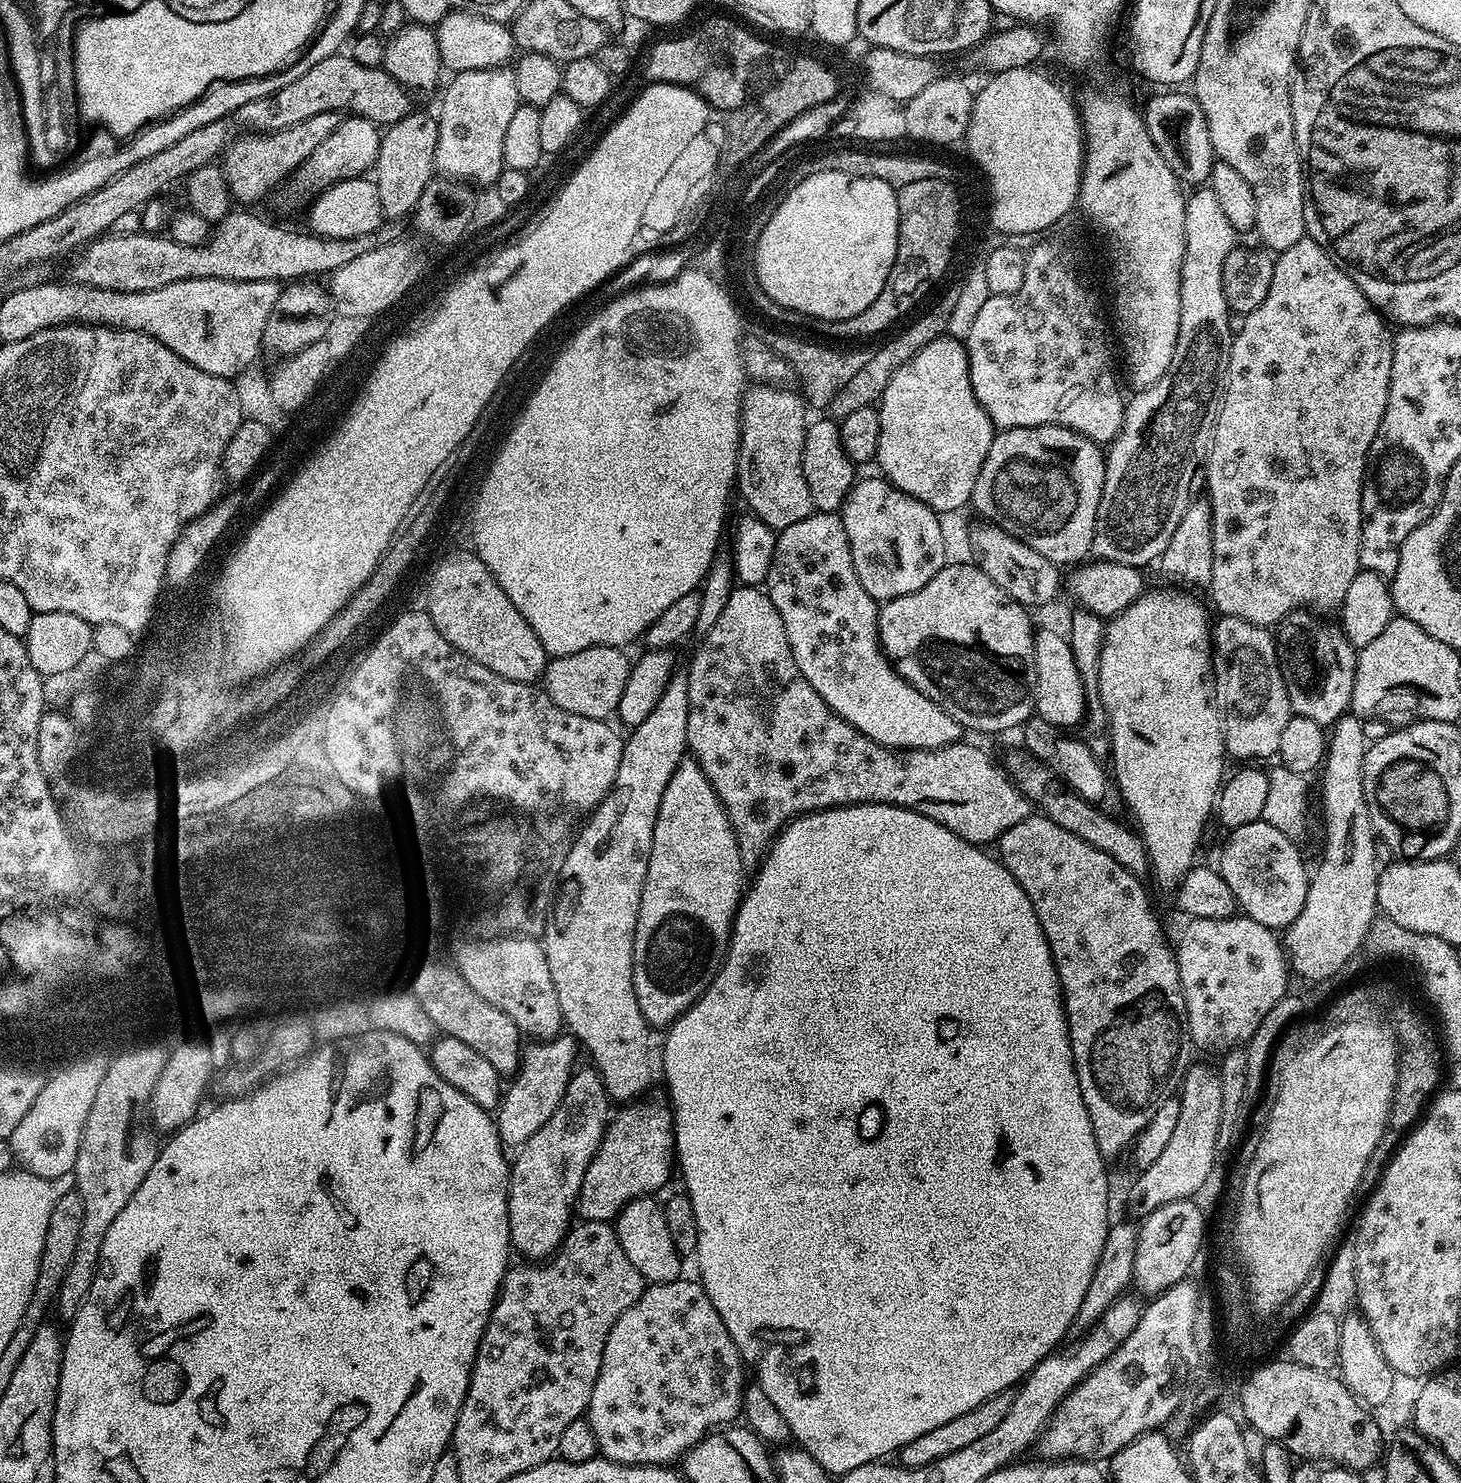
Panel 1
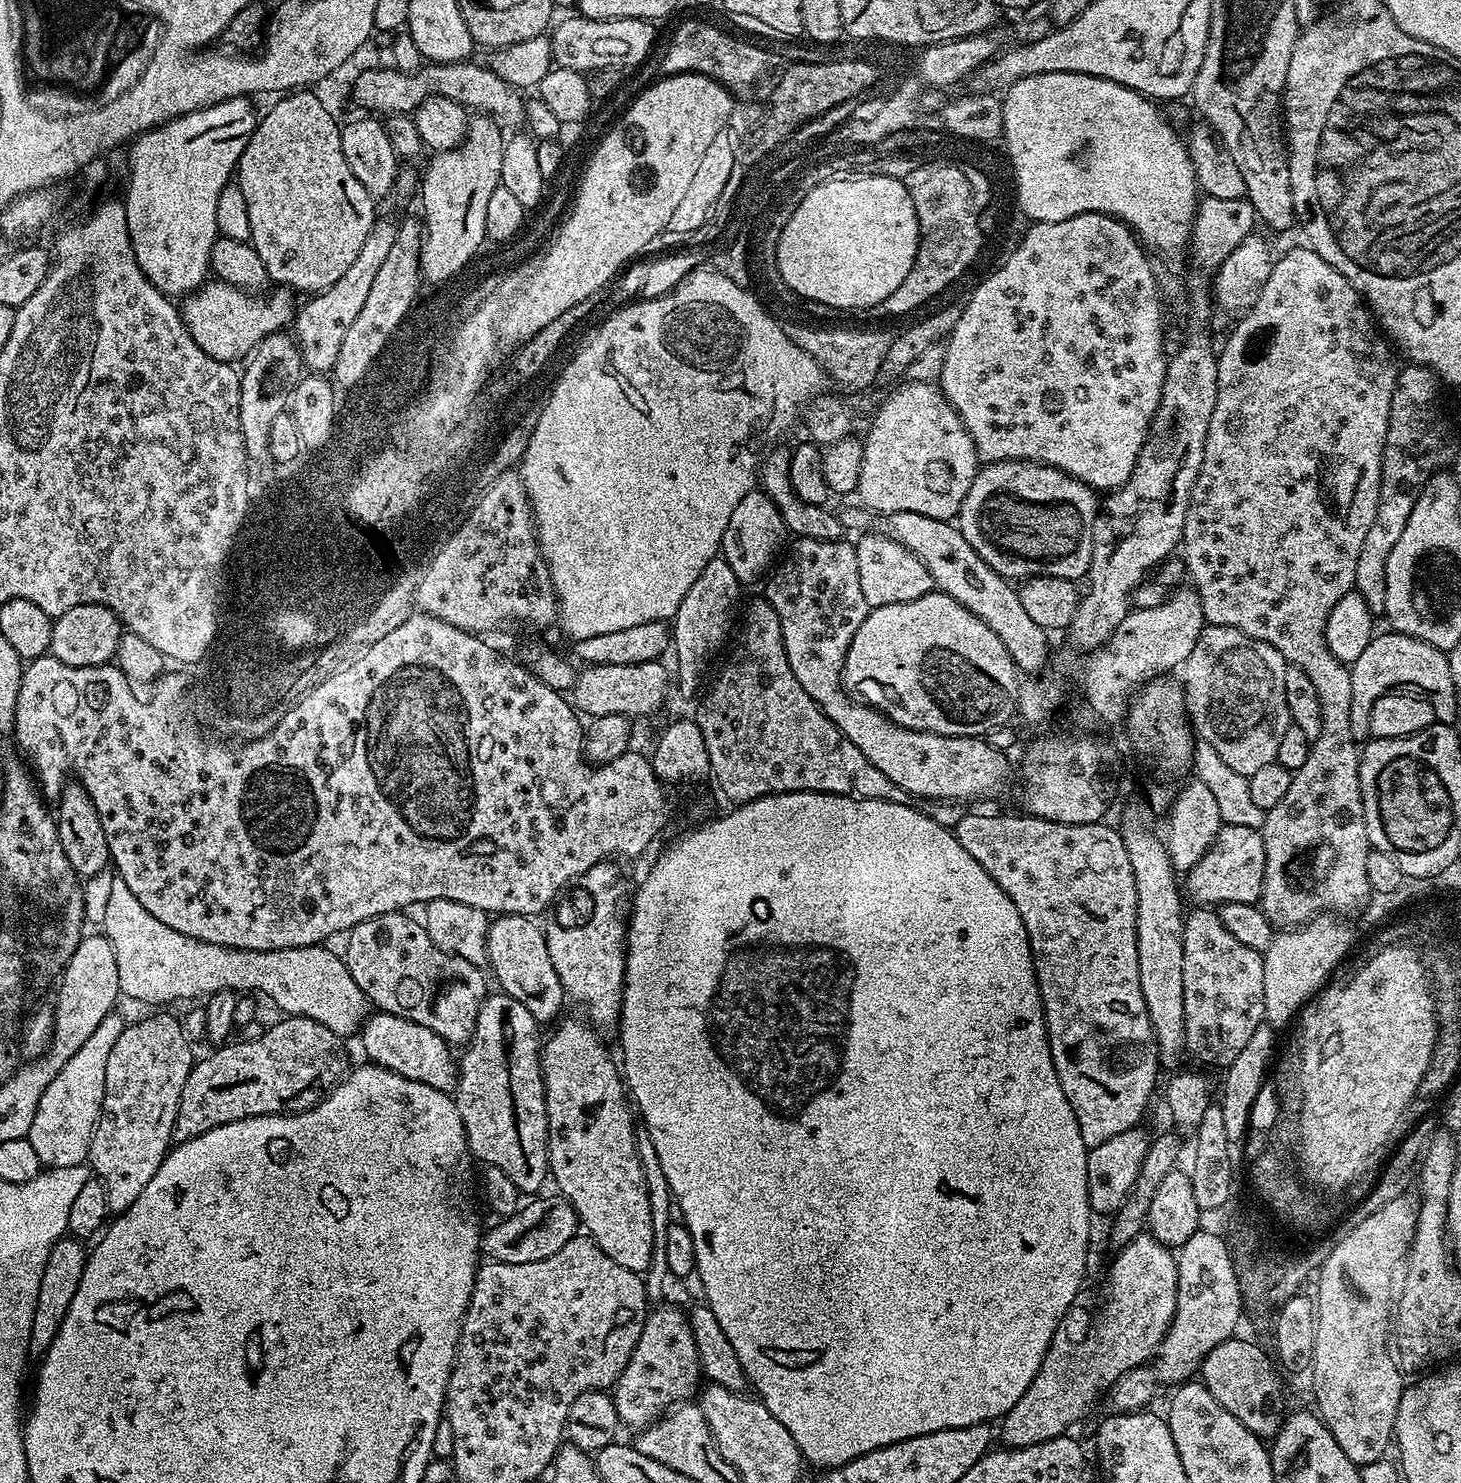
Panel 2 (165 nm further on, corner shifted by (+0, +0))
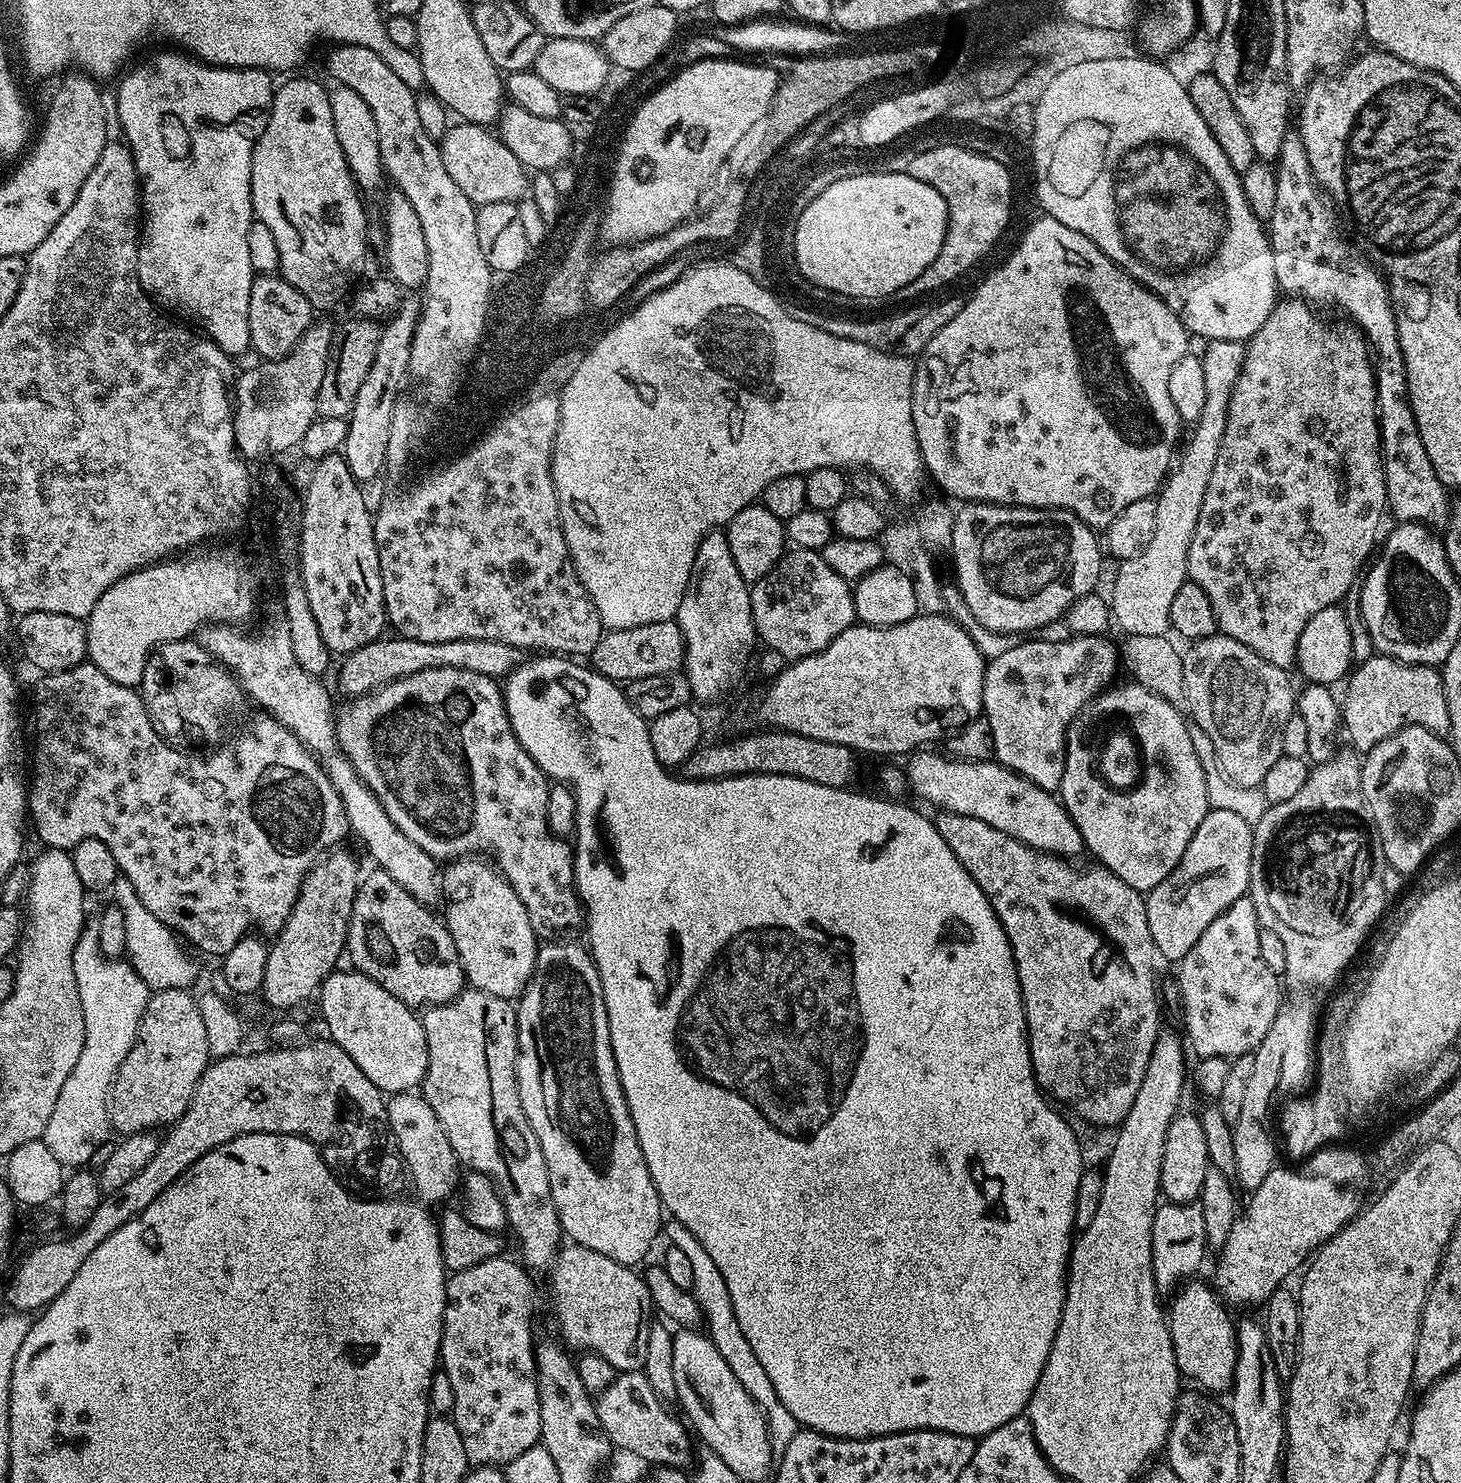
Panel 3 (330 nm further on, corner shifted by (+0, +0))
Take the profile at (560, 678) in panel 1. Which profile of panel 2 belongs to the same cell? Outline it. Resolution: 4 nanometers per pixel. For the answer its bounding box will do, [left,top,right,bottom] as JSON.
[570,660,670,718]

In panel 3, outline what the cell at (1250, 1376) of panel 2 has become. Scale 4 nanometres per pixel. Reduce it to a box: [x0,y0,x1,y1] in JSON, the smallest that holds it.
[1166,1278,1236,1393]

